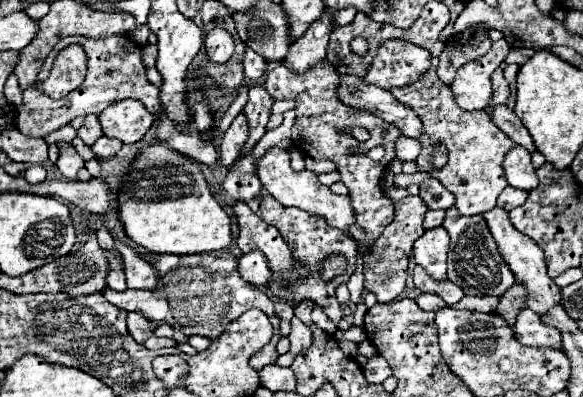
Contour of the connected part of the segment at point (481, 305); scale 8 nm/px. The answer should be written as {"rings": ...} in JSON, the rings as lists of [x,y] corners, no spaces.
{"rings":[[[464,296],[460,302],[452,304],[456,310],[478,310],[478,312],[494,312],[498,306],[498,298],[492,296]]]}

